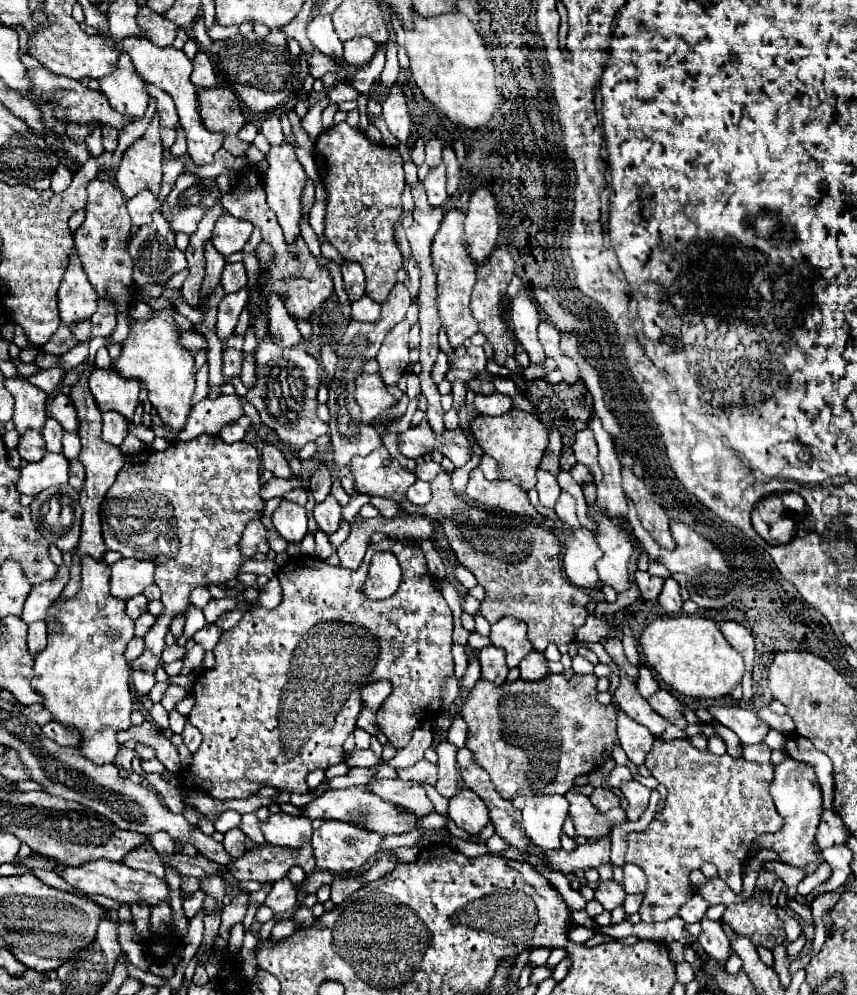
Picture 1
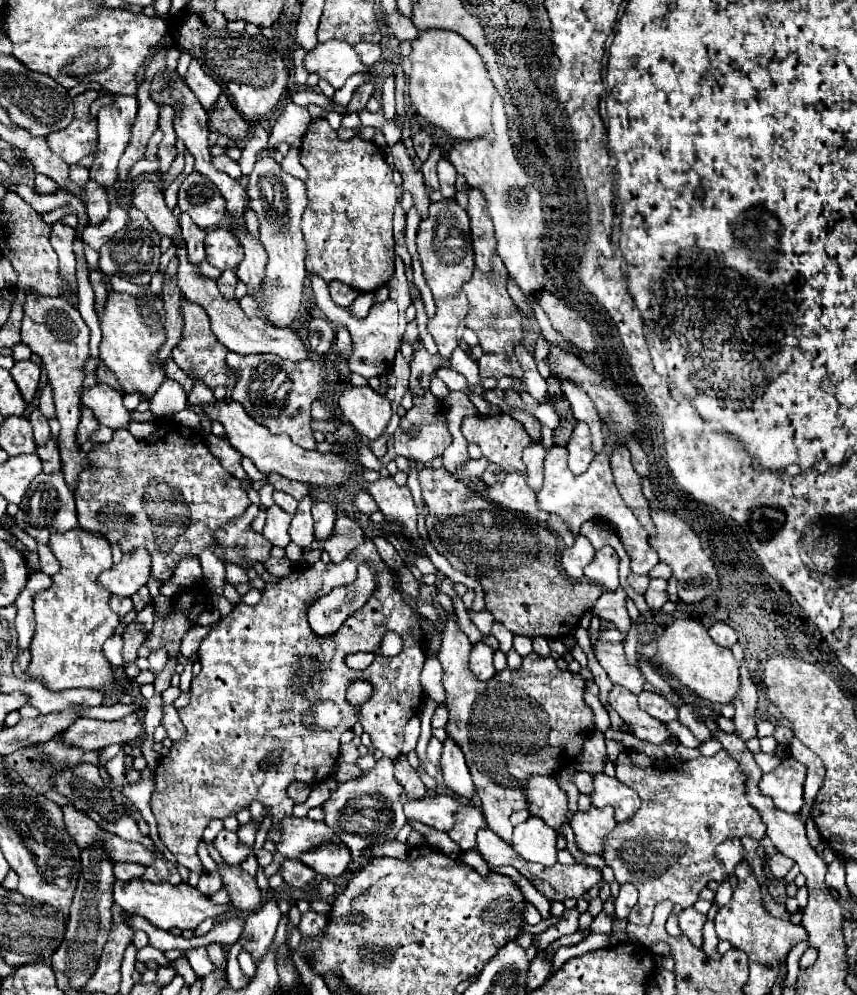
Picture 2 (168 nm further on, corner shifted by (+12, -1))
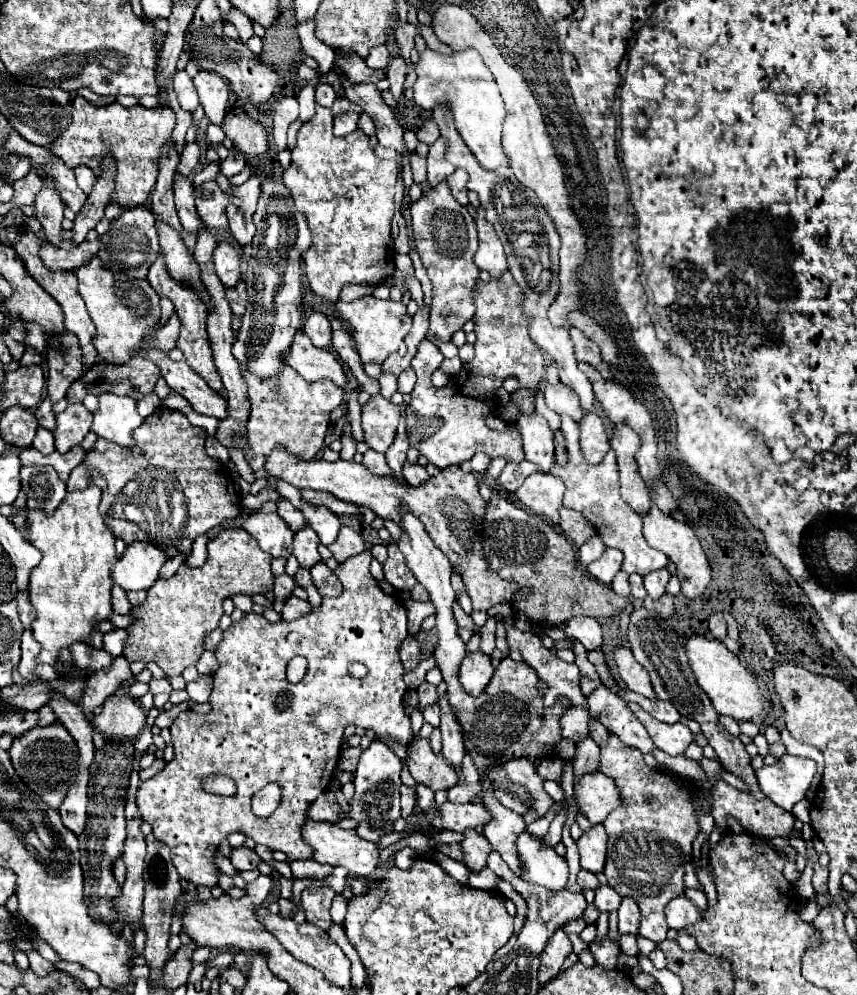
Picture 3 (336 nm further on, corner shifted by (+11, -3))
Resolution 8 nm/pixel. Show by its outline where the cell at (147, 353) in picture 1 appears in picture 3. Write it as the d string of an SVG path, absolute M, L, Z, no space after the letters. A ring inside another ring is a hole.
M94 256L90 264L76 268L76 276L78 276L78 292L80 292L82 300L86 302L86 308L88 308L88 314L90 314L92 322L96 324L96 344L94 344L96 350L110 364L128 362L130 352L136 350L142 344L144 334L148 334L160 322L160 316L162 316L162 310L160 310L160 304L158 304L160 296L154 292L154 288L146 280L132 280L122 272L104 270L104 264L100 262L98 256Z

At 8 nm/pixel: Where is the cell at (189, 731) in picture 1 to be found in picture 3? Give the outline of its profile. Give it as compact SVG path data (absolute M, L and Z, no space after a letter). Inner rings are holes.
M186 702L176 704L176 706L170 706L170 708L168 708L168 706L162 708L162 710L160 710L160 716L156 718L156 726L158 726L158 728L168 728L168 726L172 726L174 718L176 718L182 710L188 710L188 704L186 704Z

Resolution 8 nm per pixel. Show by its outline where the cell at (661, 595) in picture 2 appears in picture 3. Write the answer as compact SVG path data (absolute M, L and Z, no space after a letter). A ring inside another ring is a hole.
M660 568L660 570L656 570L656 572L646 574L646 576L644 576L644 586L646 586L646 590L648 590L648 596L654 598L654 600L662 598L662 594L666 592L668 580L670 580L670 574L668 574L666 568Z

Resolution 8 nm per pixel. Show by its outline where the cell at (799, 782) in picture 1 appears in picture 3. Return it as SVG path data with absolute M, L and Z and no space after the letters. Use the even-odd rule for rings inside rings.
M784 754L776 764L756 770L762 792L780 808L792 810L800 802L816 774L816 762L810 758L798 758Z

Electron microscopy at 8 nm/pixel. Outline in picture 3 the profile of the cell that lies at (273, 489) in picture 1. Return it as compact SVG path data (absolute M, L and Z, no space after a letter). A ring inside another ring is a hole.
M244 528L224 530L208 542L208 560L202 568L190 568L182 564L170 580L158 578L148 590L148 598L142 606L132 608L136 622L128 626L128 642L124 646L124 658L128 654L140 654L152 658L166 676L178 676L186 666L194 666L204 652L202 638L218 626L224 614L222 602L238 592L264 594L264 588L272 590L274 574L270 570L272 556L244 532Z

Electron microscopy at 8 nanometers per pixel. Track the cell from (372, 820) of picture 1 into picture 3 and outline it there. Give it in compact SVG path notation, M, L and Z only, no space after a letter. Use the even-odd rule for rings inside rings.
M374 740L360 756L356 778L354 778L354 796L350 800L350 812L348 818L358 822L356 836L378 842L382 836L392 832L394 822L400 818L400 770L402 760L386 748L386 744Z

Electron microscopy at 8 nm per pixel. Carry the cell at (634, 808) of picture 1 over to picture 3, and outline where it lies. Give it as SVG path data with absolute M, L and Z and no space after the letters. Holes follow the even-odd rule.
M602 772L582 776L574 790L578 796L578 810L582 810L592 824L604 822L612 808L620 804L620 792L616 792L616 784L612 784L612 778L604 776Z

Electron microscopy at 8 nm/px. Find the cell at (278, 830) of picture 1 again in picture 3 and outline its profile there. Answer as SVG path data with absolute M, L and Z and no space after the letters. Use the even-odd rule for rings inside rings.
M306 820L302 828L304 842L312 848L312 860L320 864L330 864L330 866L344 866L348 872L354 872L358 876L370 876L380 860L380 850L378 844L372 844L368 840L360 840L356 832L352 830L342 830L340 826L332 822L314 822Z

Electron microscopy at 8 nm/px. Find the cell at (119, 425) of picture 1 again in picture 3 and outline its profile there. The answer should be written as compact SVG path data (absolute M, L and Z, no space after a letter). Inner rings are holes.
M68 404L68 408L56 420L56 450L60 454L66 454L70 448L78 446L88 434L92 424L92 412L86 410L82 404Z

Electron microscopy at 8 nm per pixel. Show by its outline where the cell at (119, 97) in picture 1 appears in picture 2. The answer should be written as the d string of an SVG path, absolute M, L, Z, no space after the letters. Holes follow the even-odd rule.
M117 96L117 100L111 106L101 108L101 112L97 116L99 144L97 144L97 156L89 168L89 176L105 190L111 190L119 182L117 162L131 140L131 124L135 122L135 114L137 114L137 98L135 96Z

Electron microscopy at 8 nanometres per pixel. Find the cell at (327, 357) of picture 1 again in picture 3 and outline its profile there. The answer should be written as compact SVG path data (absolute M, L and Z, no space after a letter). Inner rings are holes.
M314 312L306 324L304 324L304 334L312 340L314 346L318 348L328 348L330 342L332 342L332 328L330 328L330 320L320 314L320 312Z

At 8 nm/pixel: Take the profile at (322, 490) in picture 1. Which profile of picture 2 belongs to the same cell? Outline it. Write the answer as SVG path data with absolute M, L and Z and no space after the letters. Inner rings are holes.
M307 496L299 502L297 514L293 516L293 522L289 526L289 536L291 540L301 548L309 550L313 542L313 518L311 518L311 504L313 500Z

